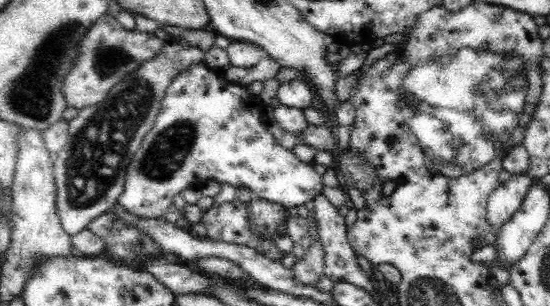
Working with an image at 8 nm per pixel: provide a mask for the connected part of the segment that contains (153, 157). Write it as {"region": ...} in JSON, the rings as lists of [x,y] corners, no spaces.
{"region":[[[204,63],[180,73],[165,91],[154,125],[143,135],[124,170],[122,193],[115,205],[130,216],[158,218],[168,212],[174,197],[180,196],[184,189],[202,186],[208,179],[237,187],[245,185],[254,197],[290,209],[312,202],[321,194],[321,175],[312,162],[300,160],[272,138],[260,120],[262,105],[259,96],[248,93],[244,85],[227,81],[222,73],[208,69]]]}

